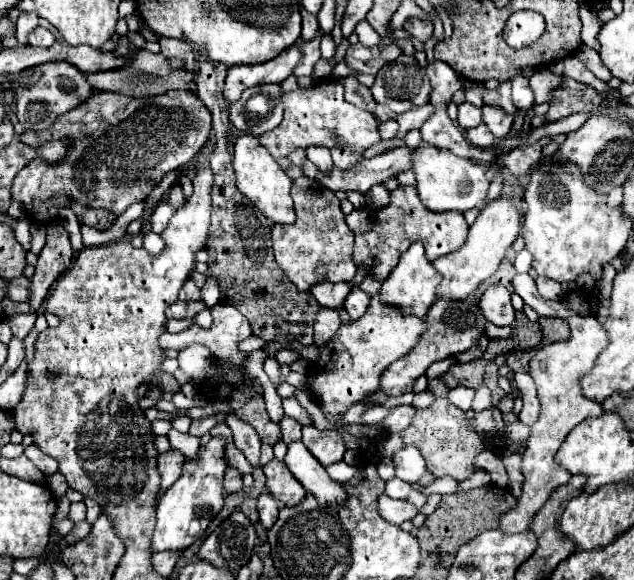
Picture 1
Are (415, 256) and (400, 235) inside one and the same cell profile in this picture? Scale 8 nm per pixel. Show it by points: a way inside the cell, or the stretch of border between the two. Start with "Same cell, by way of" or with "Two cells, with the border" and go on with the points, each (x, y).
Two cells, with the border (384, 280), (395, 268), (395, 265), (398, 265), (401, 255), (418, 240), (423, 242), (427, 259), (433, 261)

